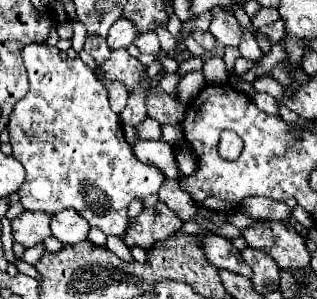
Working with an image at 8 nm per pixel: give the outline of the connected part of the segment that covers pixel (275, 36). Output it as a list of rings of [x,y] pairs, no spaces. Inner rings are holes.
[[[280,19],[280,21],[276,21],[276,23],[268,25],[268,27],[260,27],[256,33],[266,35],[266,37],[270,39],[270,43],[272,43],[272,45],[276,45],[276,43],[284,37],[284,21]]]

